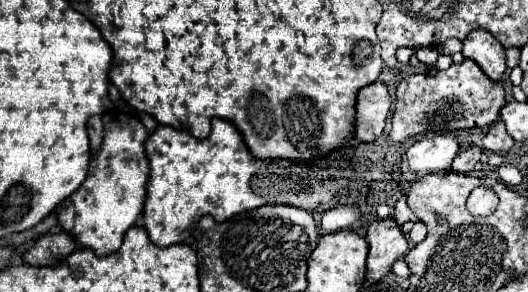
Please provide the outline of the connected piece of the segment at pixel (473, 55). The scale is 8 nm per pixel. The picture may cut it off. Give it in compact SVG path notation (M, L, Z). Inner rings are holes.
M474 30L466 40L464 40L464 58L474 60L482 72L490 78L500 82L504 72L506 72L506 54L500 42L496 42L486 30Z

